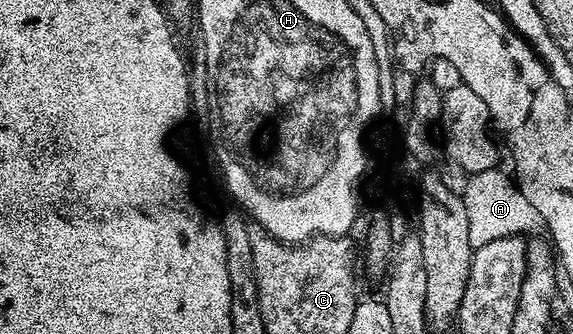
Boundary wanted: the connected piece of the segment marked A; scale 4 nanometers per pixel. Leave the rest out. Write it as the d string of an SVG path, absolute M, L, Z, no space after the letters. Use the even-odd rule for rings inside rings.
M495 167L468 176L464 190L461 189L460 195L467 213L468 240L474 250L486 246L489 242L494 242L495 239L520 233L528 236L534 234L532 236L536 238L547 233L542 214L539 214L538 210L527 201L519 185L501 170Z

